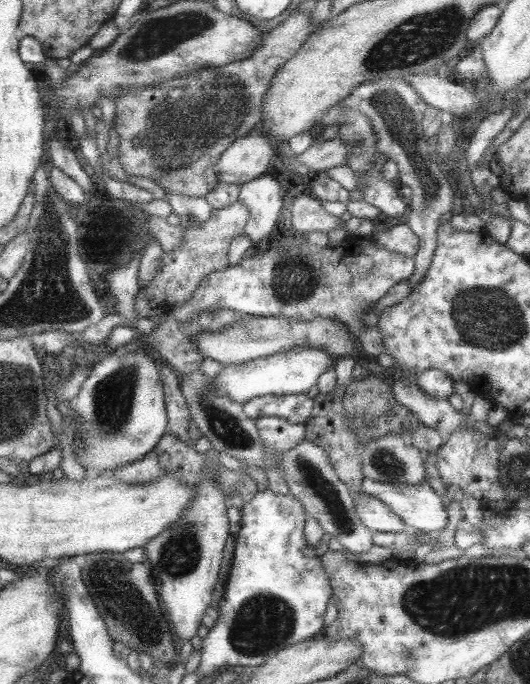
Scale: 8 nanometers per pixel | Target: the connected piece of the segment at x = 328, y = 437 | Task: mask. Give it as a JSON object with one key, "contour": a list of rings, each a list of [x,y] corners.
{"contour":[[[334,386],[334,389],[330,390],[327,394],[322,395],[321,393],[317,393],[317,395],[312,398],[310,415],[303,424],[305,427],[304,440],[322,447],[337,478],[347,486],[352,492],[352,497],[355,498],[357,494],[364,493],[361,488],[364,476],[358,457],[359,446],[356,443],[353,433],[350,431],[348,422],[346,422],[345,417],[343,416],[343,393],[343,388]]]}

